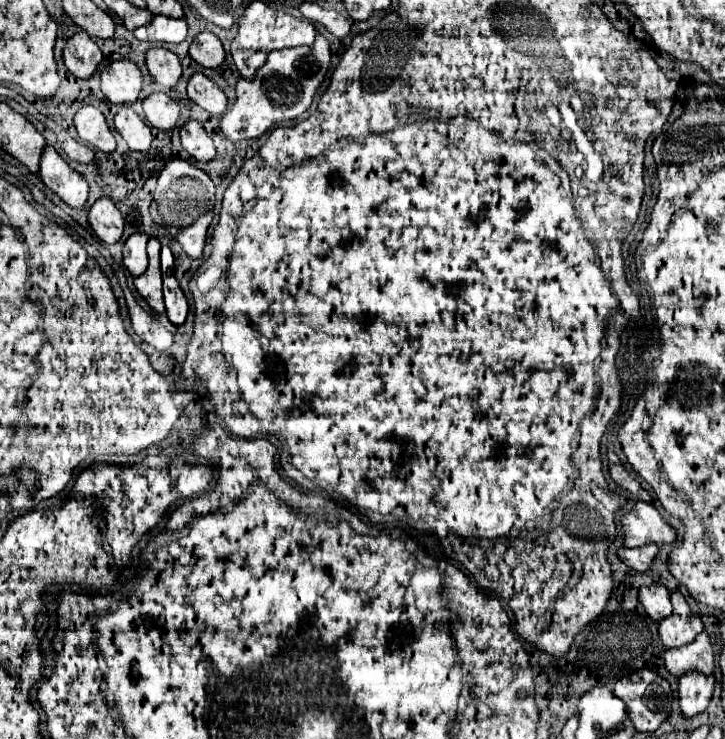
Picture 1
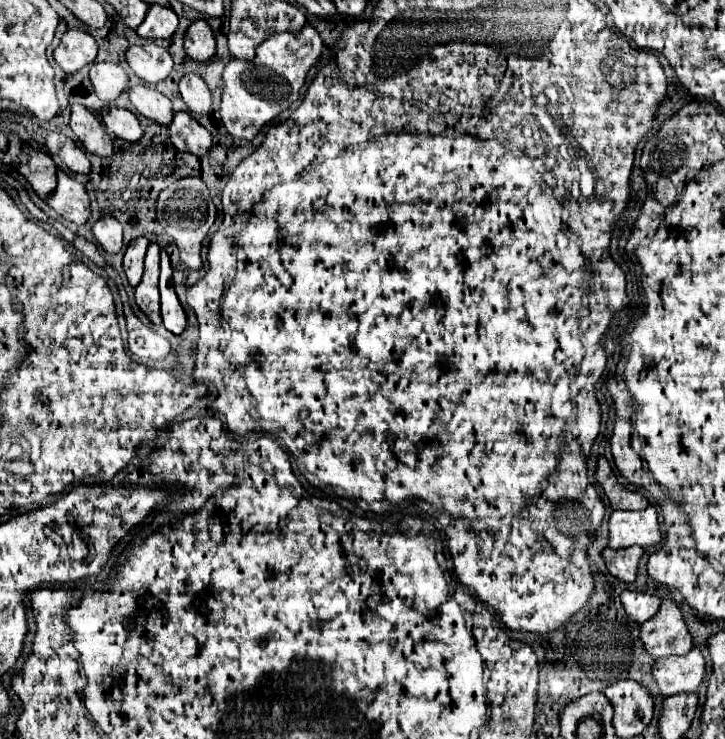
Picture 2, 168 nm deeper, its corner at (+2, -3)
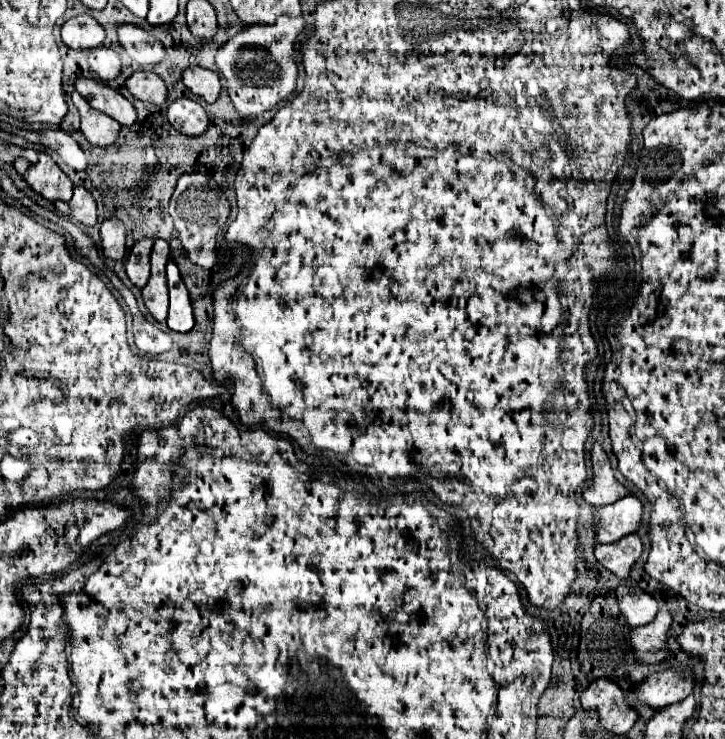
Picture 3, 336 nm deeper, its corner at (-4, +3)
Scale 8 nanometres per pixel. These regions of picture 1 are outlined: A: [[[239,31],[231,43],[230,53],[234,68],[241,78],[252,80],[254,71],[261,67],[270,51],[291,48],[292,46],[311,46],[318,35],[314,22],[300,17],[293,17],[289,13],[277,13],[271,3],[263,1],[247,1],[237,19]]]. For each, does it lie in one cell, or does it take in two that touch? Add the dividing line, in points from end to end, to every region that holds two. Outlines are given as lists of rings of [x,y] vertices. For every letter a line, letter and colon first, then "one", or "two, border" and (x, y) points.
A: one

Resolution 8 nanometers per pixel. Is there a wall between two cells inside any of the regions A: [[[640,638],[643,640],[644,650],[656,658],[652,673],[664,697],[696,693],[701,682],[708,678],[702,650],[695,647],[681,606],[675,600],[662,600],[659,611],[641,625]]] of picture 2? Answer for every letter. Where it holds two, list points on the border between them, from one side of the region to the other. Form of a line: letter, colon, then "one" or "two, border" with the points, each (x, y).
A: two, border (694, 647), (681, 655), (673, 654), (656, 659)

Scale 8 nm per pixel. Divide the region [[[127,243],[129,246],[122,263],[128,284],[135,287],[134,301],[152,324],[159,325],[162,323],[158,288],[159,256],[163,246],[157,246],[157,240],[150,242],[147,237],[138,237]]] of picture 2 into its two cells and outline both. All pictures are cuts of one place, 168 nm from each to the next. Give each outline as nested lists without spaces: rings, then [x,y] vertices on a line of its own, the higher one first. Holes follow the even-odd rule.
[[[138,237],[129,242],[124,257],[123,269],[127,275],[128,284],[137,287],[144,274],[144,260],[150,241],[147,237]]]
[[[157,240],[150,242],[147,248],[144,260],[144,274],[141,282],[139,282],[139,285],[134,289],[134,301],[152,324],[159,325],[162,323],[158,288],[160,274],[159,256],[163,246],[161,246],[161,244],[157,246],[155,243],[158,243]]]

